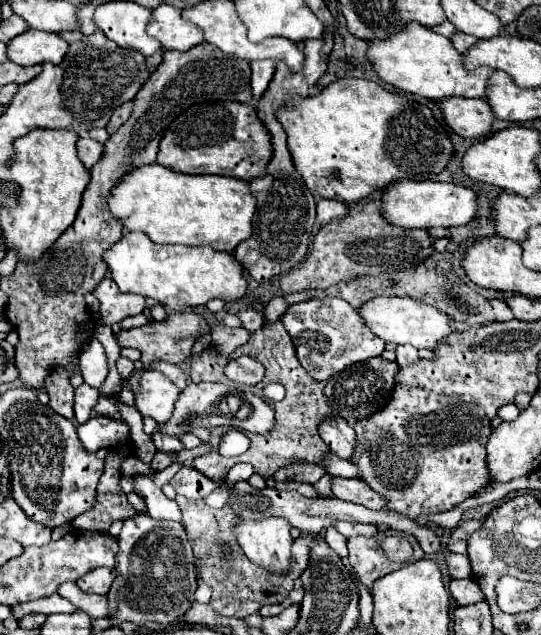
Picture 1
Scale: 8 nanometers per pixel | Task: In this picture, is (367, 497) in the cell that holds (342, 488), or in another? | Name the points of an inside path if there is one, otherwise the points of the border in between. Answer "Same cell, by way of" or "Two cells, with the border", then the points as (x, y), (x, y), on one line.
Same cell, by way of (358, 500)

